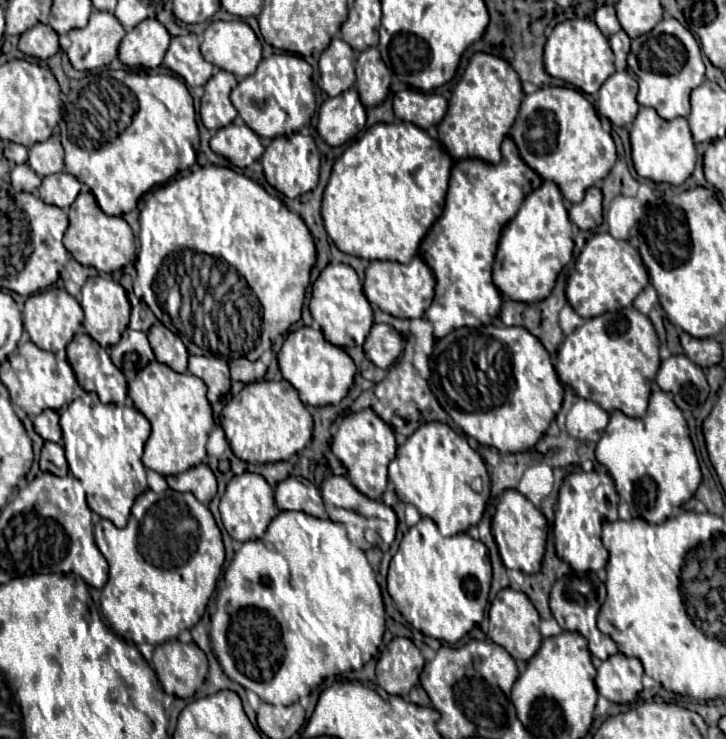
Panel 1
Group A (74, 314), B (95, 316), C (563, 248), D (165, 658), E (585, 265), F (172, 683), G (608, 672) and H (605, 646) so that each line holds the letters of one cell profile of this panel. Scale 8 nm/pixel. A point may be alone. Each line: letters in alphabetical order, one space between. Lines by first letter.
A
B
C
D F
E
G
H

